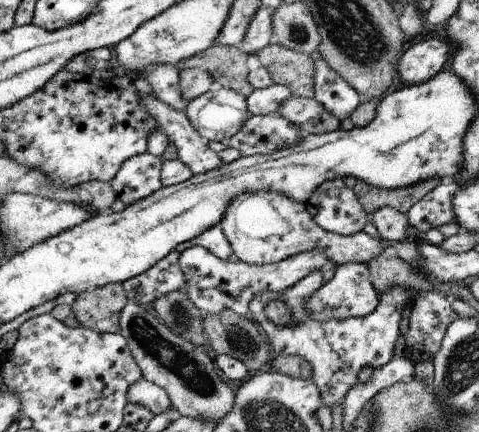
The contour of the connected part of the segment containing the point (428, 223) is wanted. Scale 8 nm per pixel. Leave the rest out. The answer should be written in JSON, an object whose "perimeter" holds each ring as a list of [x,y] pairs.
{"perimeter":[[[454,180],[438,182],[433,191],[407,212],[409,224],[423,237],[428,230],[453,222],[455,220],[453,200],[455,194],[462,188],[463,186]]]}

